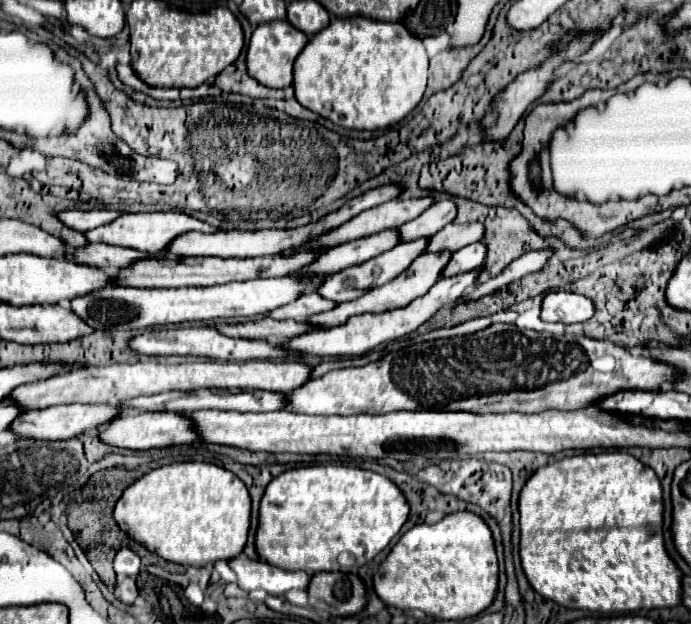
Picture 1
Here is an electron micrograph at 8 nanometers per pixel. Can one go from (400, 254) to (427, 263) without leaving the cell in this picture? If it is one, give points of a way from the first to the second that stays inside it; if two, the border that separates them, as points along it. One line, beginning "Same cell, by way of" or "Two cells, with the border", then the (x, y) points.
Two cells, with the border (338, 304), (358, 299), (369, 291), (382, 287), (385, 283), (395, 279), (397, 275), (400, 275), (407, 267), (410, 267), (417, 257), (426, 252)

